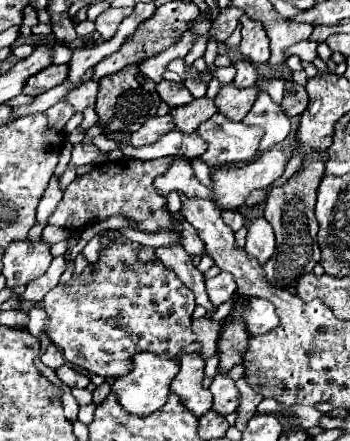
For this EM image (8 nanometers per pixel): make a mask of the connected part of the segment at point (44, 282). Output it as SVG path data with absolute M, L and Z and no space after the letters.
M64 256L54 258L44 276L40 276L40 278L36 278L36 280L32 280L32 282L26 284L26 292L22 294L22 300L40 302L54 286L58 286L60 276L62 276L64 270L66 270L66 260L64 260Z

